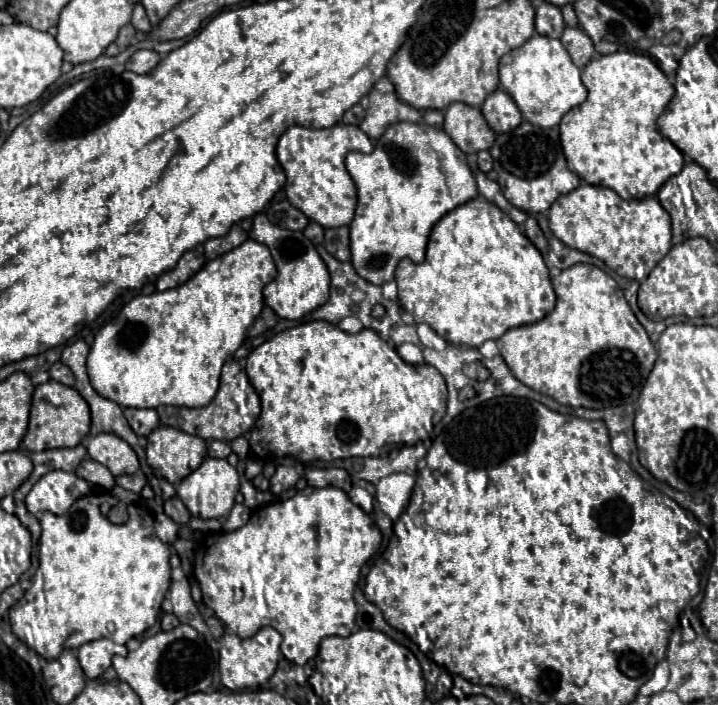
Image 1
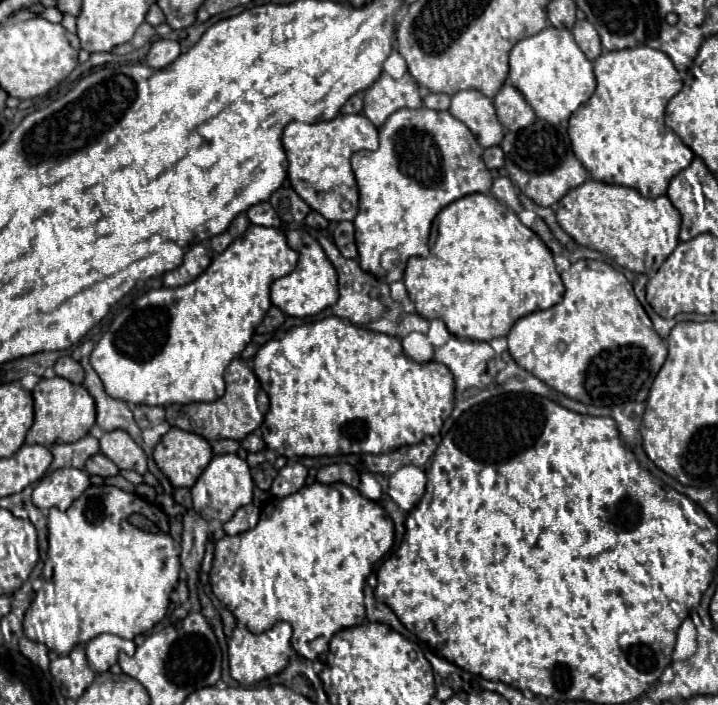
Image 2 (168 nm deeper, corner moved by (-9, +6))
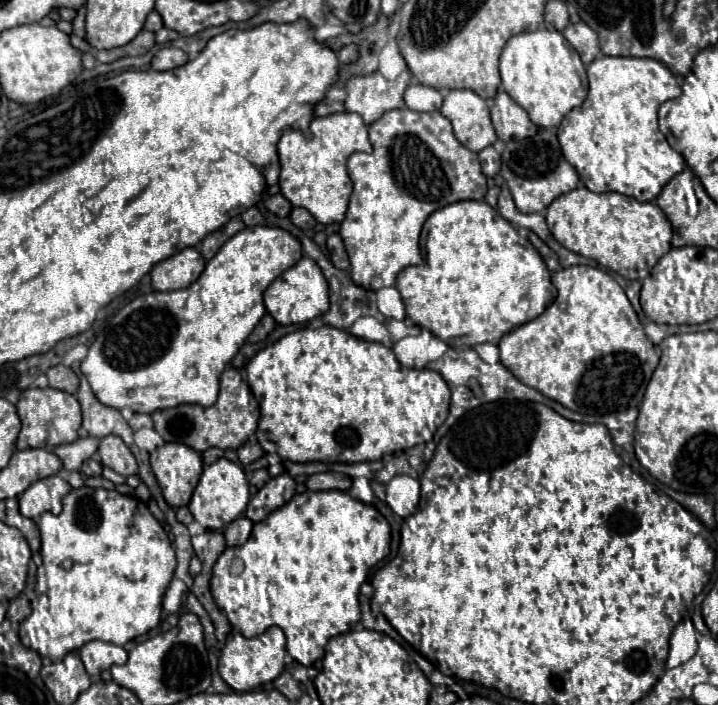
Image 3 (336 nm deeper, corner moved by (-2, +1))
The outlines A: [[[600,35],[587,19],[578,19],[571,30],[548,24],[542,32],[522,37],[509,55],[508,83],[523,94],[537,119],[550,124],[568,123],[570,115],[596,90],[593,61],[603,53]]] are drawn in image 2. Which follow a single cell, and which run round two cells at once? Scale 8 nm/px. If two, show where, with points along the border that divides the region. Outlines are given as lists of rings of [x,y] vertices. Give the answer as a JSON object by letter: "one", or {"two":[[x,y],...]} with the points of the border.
{"A":{"two":[[571,30],[573,39],[579,49],[592,61]]}}

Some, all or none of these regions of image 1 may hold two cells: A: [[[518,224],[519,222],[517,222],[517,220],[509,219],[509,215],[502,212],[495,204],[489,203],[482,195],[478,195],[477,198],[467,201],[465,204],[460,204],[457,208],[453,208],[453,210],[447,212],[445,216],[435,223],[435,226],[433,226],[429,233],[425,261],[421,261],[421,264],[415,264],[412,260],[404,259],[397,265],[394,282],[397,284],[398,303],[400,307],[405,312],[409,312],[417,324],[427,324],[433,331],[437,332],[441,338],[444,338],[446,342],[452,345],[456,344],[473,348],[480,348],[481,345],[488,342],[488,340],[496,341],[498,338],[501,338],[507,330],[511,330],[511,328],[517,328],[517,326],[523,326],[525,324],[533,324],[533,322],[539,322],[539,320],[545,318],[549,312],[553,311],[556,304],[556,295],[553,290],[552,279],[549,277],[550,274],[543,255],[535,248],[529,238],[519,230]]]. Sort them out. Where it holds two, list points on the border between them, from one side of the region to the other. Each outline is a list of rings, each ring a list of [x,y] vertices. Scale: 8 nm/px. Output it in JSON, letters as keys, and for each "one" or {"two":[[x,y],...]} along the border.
{"A":"one"}

